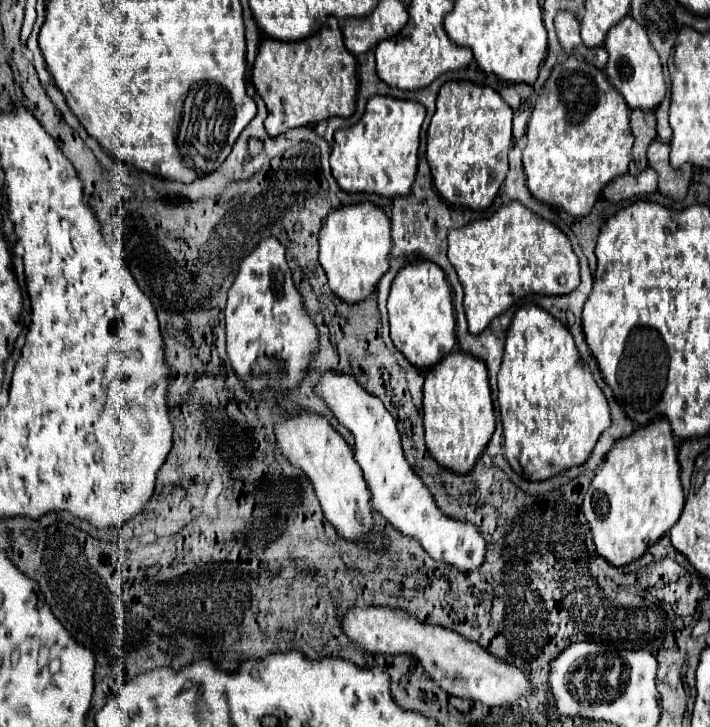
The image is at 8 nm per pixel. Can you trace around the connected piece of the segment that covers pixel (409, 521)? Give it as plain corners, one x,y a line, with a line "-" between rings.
326,373
316,391
328,403
336,419
346,429
350,429
356,439
354,457
362,467
364,479
368,481
368,487
372,491
372,507
382,513
398,531
418,539
432,559
454,565
456,569
466,573
478,569
486,555
484,537
474,525
454,521
436,507
434,497
408,465
400,445
396,421
388,413
384,403
362,389
354,377
340,373

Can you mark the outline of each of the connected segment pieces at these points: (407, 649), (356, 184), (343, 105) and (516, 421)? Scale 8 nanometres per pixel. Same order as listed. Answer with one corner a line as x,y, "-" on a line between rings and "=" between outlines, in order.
356,605
344,617
342,629
350,641
360,645
362,649
368,649
370,653
412,655
424,665
426,673
450,695
476,699
490,707
502,707
512,703
526,705
526,697
530,695
530,685
518,667
498,661
488,651
480,649
480,645
466,641
464,637
460,637
450,629
424,625
400,609
=
374,95
368,99
364,117
350,129
334,135
330,155
332,177
346,193
376,193
382,197
404,197
412,191
418,169
420,127
424,121
424,105
410,99
=
330,17
318,33
302,41
262,41
252,71
252,83
268,107
264,125
270,137
334,115
350,117
356,109
356,57
344,47
342,31
334,17
=
538,305
522,307
520,311
516,311
516,315
510,323
510,329
508,329
508,335
506,335
504,359
502,359
502,367
500,367
500,373
498,373
498,391
500,391
498,393
500,417
502,417
502,425
504,425
504,453
506,453
506,459
508,459
510,467
528,481
544,481
544,479
550,479
556,473
568,471
570,467
576,467
576,465
584,463
590,457
590,453
592,453
596,441
600,439
600,435
610,427
610,411
608,411
606,397
604,397
602,389
596,385
592,373
586,371
586,367
582,367
582,357
580,357
580,353
578,353
578,349
572,341
572,335
568,333
568,329
564,329
564,325
560,325
560,321
556,321
548,311
540,309

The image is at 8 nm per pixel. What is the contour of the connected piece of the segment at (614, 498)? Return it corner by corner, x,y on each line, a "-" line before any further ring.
658,417
648,425
634,429
632,435
616,441
596,471
582,509
592,531
596,553
614,567
640,559
646,549
678,521
684,493
676,453
676,439
670,431
668,419

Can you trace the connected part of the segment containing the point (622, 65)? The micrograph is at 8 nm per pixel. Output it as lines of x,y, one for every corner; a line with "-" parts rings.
626,15
618,25
614,25
608,31
604,47
610,55
610,59
606,63
608,81
612,81
612,85
622,93
622,97
626,99
630,109
654,111
656,105
660,105
660,101
666,95
666,81
664,81
664,73
662,73
660,57
654,51
654,47
650,45
648,35
642,29
642,25
636,19
632,19
630,15

